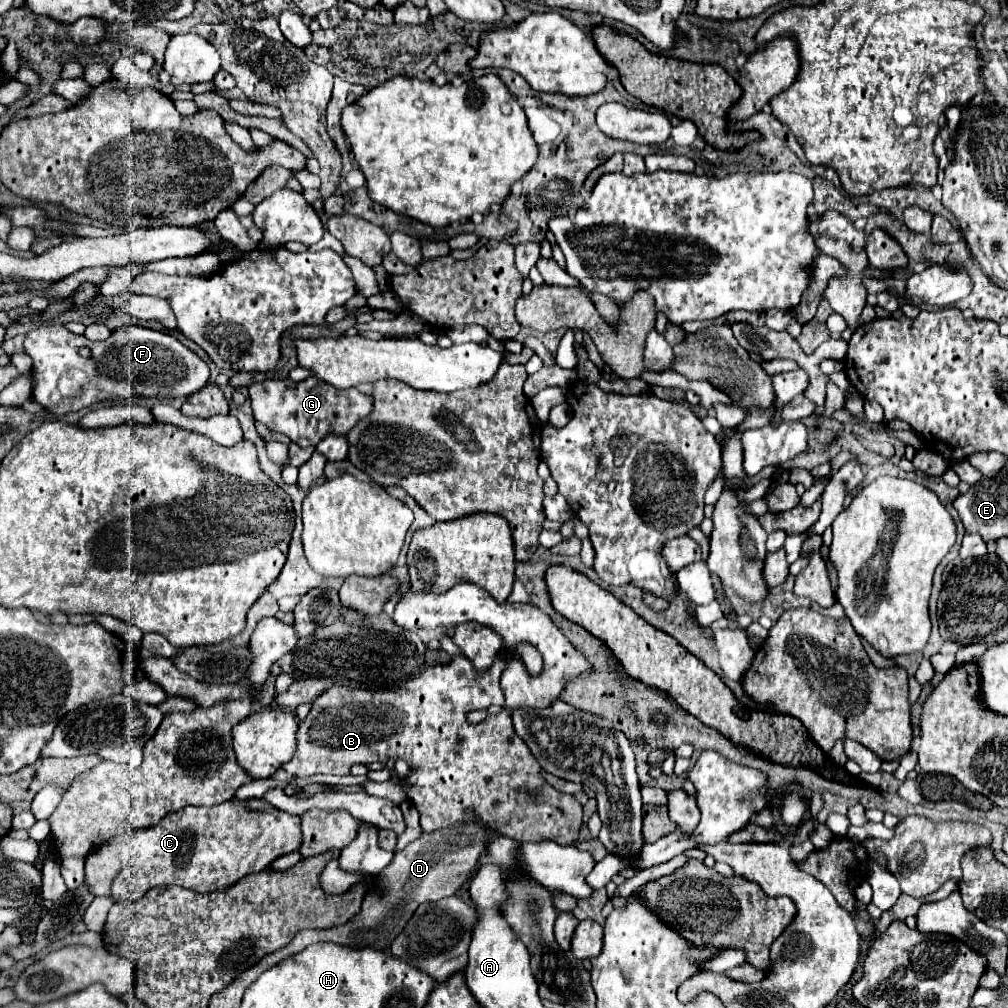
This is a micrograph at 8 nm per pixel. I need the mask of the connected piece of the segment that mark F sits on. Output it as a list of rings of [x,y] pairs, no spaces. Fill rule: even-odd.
[[[45,324],[27,334],[25,352],[33,358],[33,376],[37,380],[33,398],[55,416],[119,398],[151,398],[155,402],[187,398],[209,382],[209,366],[195,352],[171,334],[143,326],[121,326],[107,340],[95,342],[69,332],[65,326]],[[81,346],[91,348],[91,356],[83,358],[83,380],[61,380],[67,378],[67,372],[81,368],[77,352]]]

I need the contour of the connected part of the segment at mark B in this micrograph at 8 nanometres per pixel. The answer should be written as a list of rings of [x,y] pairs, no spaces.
[[[507,648],[499,650],[491,670],[475,674],[475,670],[471,670],[471,662],[457,654],[449,664],[429,666],[397,690],[327,688],[315,698],[309,716],[299,724],[297,750],[293,758],[283,764],[283,770],[295,778],[307,778],[315,774],[347,776],[353,764],[386,762],[389,758],[406,760],[411,762],[411,772],[402,784],[408,800],[419,810],[423,832],[457,826],[459,822],[465,822],[465,810],[473,810],[477,822],[483,822],[483,826],[499,830],[501,834],[509,834],[511,838],[519,838],[521,842],[553,840],[561,846],[573,844],[579,838],[583,824],[583,806],[571,794],[557,792],[547,782],[543,798],[543,778],[539,774],[541,766],[535,762],[531,750],[527,750],[527,744],[515,733],[511,713],[502,709],[497,714],[489,714],[479,724],[467,722],[467,714],[471,710],[489,708],[491,704],[503,706],[499,678],[509,656],[511,652]]]

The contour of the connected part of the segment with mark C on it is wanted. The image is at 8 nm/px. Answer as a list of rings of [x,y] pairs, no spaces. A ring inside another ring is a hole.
[[[229,800],[223,802],[223,806],[213,808],[185,806],[183,810],[161,818],[155,826],[135,832],[135,836],[127,844],[127,850],[121,854],[123,868],[111,882],[109,898],[113,902],[139,900],[145,896],[147,890],[155,886],[181,886],[193,892],[213,892],[227,888],[239,878],[271,866],[271,862],[275,862],[279,856],[297,850],[301,844],[299,824],[299,816],[273,808],[269,802],[263,800],[247,800],[247,804],[243,800]]]

